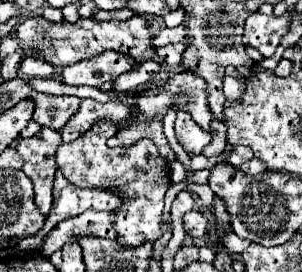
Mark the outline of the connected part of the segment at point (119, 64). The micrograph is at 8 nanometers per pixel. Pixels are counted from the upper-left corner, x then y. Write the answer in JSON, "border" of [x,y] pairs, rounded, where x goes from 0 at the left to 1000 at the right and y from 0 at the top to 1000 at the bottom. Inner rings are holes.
{"border":[[[354,188],[328,210],[262,224],[248,239],[228,239],[202,261],[195,290],[222,313],[301,313],[334,320],[354,298],[381,298],[401,268],[421,268],[447,254],[447,224],[434,210],[407,210],[407,195]]]}

